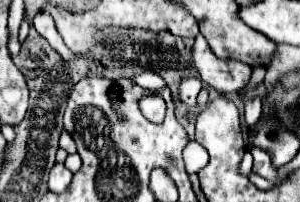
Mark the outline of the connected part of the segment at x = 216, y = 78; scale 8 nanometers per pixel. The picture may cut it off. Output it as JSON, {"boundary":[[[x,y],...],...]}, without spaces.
{"boundary":[[[201,33],[195,37],[193,49],[191,49],[191,63],[199,71],[201,81],[205,81],[207,85],[211,85],[221,93],[241,91],[251,79],[249,65],[237,59],[219,59],[211,51],[211,47],[207,45],[207,39],[203,39]]]}

